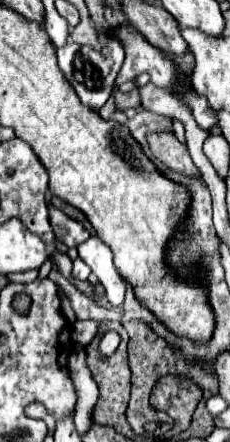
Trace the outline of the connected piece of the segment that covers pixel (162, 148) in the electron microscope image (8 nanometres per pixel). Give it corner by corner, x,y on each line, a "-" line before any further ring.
149,134
147,142
153,150
153,156
159,158
167,168
175,172
183,172
185,176
191,178
201,178
187,148
175,138
175,134

